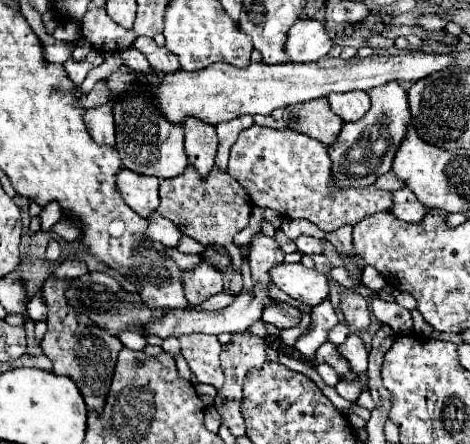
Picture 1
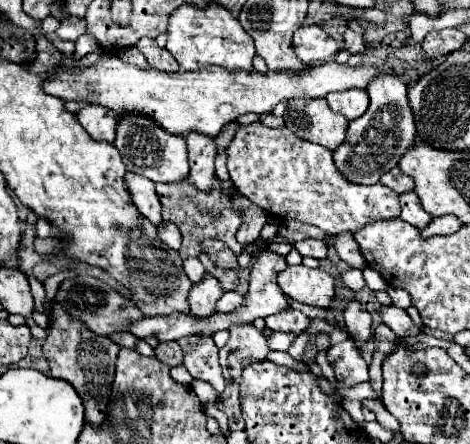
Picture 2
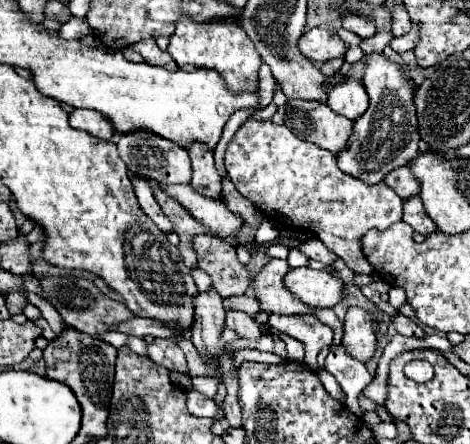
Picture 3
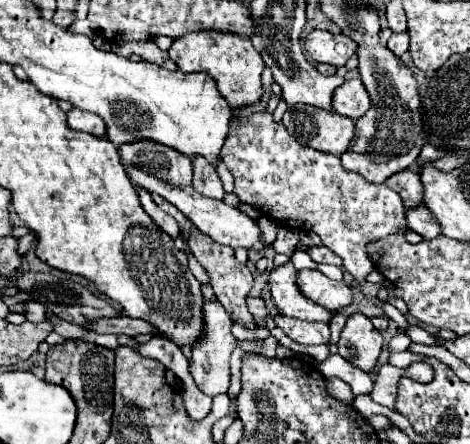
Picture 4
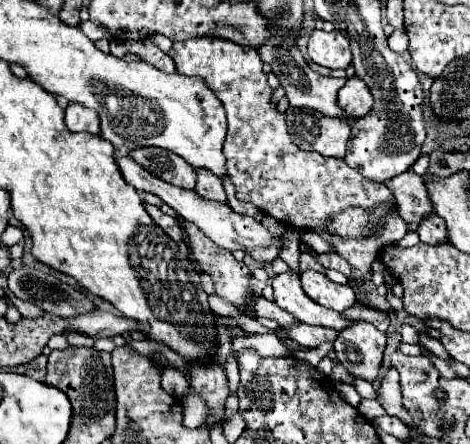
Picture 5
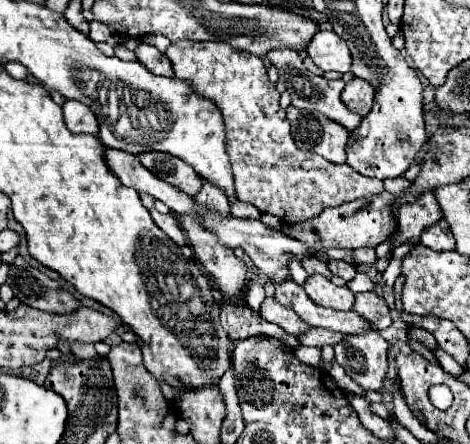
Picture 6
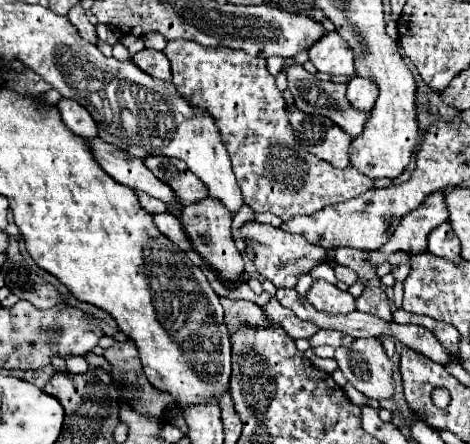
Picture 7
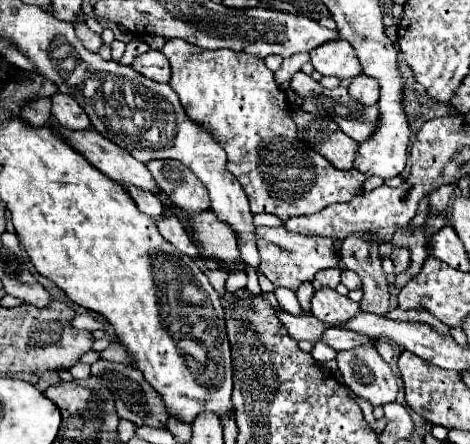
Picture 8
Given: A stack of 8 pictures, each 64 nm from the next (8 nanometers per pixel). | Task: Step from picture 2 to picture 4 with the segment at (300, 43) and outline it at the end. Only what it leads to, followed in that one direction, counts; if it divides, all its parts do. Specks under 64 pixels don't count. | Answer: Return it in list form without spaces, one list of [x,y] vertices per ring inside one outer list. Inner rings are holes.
[[[312,30],[304,40],[304,48],[314,62],[330,64],[336,68],[344,66],[356,52],[356,46],[348,36],[332,34],[328,30]]]

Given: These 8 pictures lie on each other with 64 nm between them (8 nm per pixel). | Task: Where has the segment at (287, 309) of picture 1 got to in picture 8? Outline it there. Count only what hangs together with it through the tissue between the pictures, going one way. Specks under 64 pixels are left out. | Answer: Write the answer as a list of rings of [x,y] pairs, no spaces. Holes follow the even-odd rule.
[[[328,328],[322,336],[322,342],[332,346],[334,350],[352,350],[356,346],[374,344],[374,340],[370,336],[360,336],[358,332],[344,330],[344,328]]]

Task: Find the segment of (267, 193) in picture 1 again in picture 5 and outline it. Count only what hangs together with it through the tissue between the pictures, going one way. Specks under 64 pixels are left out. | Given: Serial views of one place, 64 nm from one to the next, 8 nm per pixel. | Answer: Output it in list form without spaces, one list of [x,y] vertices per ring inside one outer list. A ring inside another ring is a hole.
[[[192,38],[176,42],[168,56],[174,60],[178,74],[200,76],[226,110],[228,136],[224,142],[224,156],[238,200],[252,202],[264,214],[298,230],[320,228],[332,212],[342,212],[348,206],[372,208],[372,204],[390,200],[390,220],[384,220],[376,240],[328,240],[336,252],[350,262],[356,276],[372,270],[372,262],[384,244],[396,244],[404,238],[408,232],[406,222],[396,210],[392,192],[382,182],[364,178],[344,160],[324,158],[318,152],[304,152],[290,140],[286,118],[272,104],[272,88],[262,70],[264,62],[254,48],[244,48],[220,38]],[[403,324],[401,328],[402,342],[422,346],[419,341],[418,331],[414,327],[408,324]]]

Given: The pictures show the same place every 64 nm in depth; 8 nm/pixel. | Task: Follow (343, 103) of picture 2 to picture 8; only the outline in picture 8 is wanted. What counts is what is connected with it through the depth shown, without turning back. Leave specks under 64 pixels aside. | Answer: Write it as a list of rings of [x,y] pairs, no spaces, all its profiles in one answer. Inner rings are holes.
[[[360,74],[352,80],[350,88],[348,88],[350,96],[354,100],[358,100],[360,104],[364,106],[370,106],[370,104],[376,104],[378,102],[378,82],[372,80],[370,76],[366,74]]]

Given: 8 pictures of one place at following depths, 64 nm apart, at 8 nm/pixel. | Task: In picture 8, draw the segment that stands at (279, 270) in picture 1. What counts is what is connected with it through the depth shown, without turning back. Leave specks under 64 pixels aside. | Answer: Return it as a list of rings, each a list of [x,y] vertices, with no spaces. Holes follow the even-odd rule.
[[[322,288],[314,292],[312,316],[328,326],[342,326],[360,312],[360,304],[352,302],[348,296],[338,294],[332,288]]]

